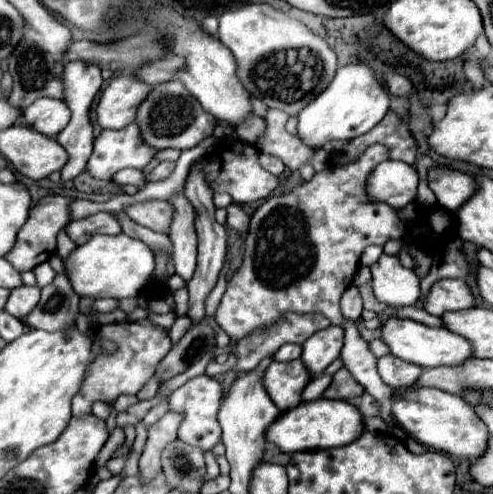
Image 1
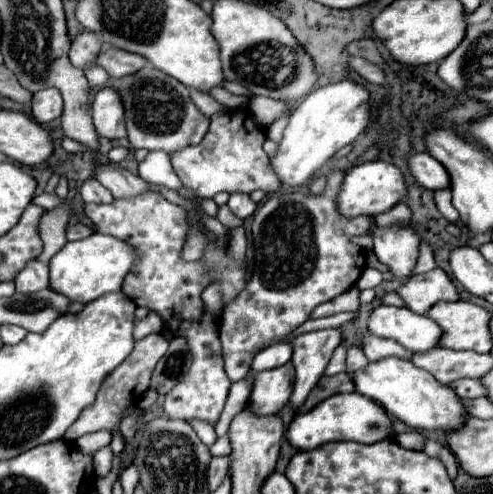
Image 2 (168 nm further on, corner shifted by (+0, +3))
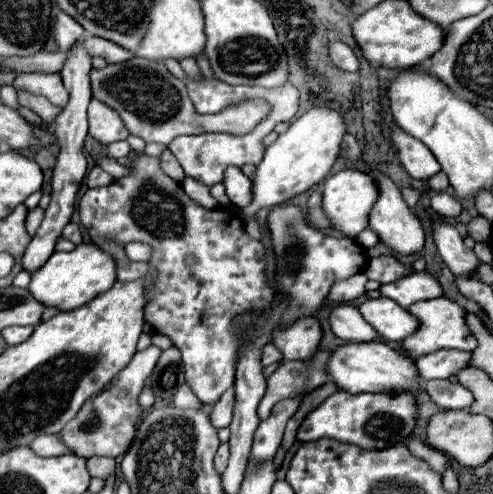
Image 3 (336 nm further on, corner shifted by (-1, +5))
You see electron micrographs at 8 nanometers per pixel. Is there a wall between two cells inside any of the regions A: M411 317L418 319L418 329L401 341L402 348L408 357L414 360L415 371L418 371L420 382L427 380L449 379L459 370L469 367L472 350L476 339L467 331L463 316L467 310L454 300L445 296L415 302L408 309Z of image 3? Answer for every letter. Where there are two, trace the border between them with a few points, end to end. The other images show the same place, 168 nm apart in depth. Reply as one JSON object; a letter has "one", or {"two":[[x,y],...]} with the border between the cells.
{"A":{"two":[[471,352],[462,349],[442,348],[413,359]]}}

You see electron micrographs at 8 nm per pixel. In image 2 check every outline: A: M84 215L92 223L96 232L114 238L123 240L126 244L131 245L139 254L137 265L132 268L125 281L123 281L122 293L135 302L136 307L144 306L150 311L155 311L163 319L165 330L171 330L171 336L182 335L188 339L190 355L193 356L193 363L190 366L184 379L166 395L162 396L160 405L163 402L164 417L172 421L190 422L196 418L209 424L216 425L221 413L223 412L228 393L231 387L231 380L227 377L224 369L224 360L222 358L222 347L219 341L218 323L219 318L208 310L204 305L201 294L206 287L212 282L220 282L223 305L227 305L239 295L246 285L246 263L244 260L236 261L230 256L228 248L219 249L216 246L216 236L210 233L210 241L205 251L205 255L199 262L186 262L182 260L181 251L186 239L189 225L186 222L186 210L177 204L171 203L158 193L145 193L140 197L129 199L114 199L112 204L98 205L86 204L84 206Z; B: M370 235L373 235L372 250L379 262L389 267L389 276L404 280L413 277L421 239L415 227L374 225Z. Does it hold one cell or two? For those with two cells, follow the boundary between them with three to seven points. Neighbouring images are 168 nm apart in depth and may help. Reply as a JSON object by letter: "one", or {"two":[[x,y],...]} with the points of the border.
{"A":"one","B":"one"}

